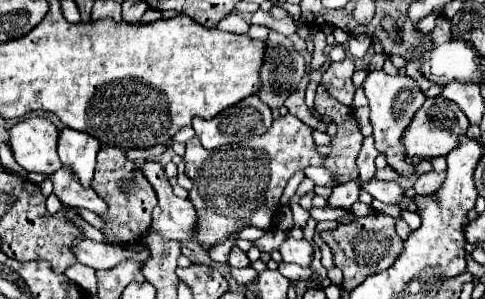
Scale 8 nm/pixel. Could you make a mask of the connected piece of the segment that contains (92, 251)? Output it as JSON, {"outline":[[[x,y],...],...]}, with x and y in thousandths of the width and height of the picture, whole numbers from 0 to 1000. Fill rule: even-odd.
{"outline":[[[157,803],[148,816],[153,849],[161,856],[161,876],[173,890],[186,890],[194,903],[227,903],[243,890],[252,870],[268,856],[291,856],[291,876],[297,876],[307,856],[307,836],[299,829],[293,843],[268,843],[252,823],[231,823],[231,816],[210,816],[194,803]]]}

